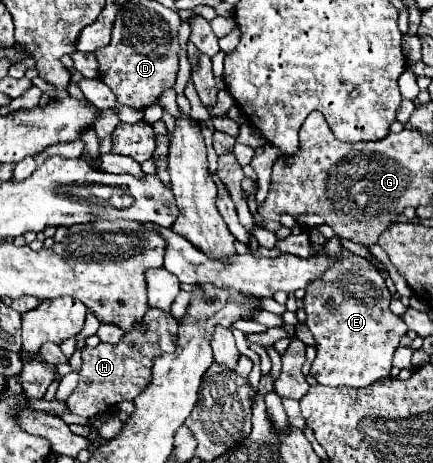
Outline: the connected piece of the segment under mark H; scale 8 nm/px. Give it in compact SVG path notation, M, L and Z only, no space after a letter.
M150 309L144 317L146 331L128 331L118 345L100 343L98 347L86 347L82 351L82 371L78 379L78 387L68 397L68 409L74 415L80 417L94 417L102 411L114 409L118 403L126 399L134 399L150 381L152 381L152 359L170 353L176 349L174 339L178 331L178 321L172 315L166 315L162 311Z

